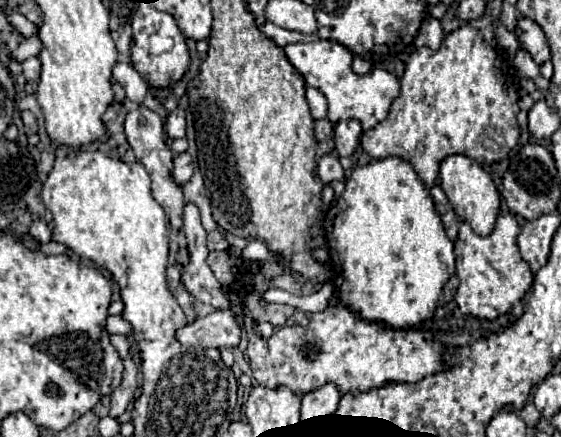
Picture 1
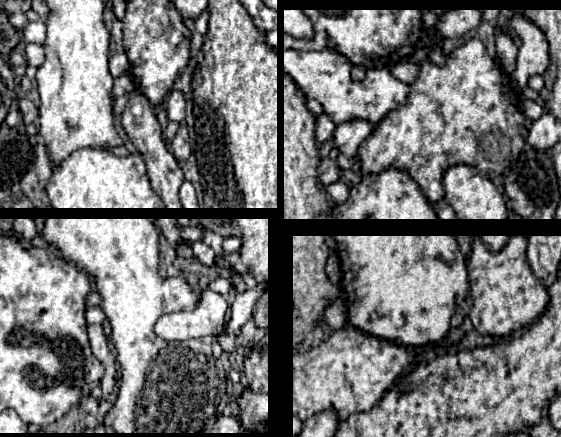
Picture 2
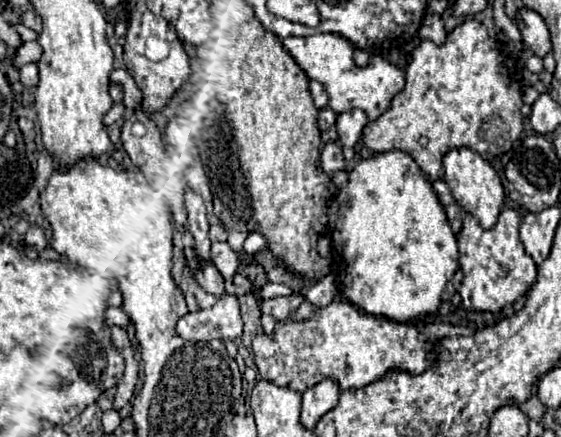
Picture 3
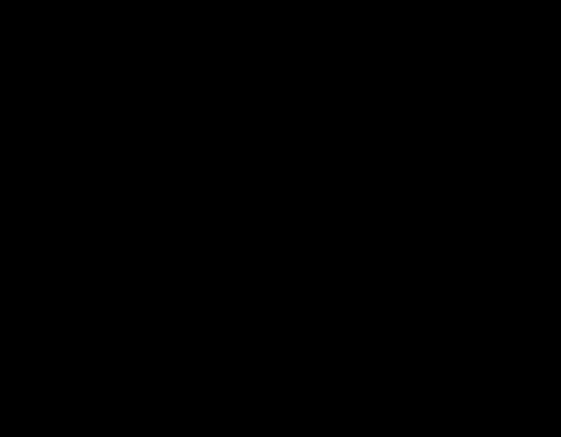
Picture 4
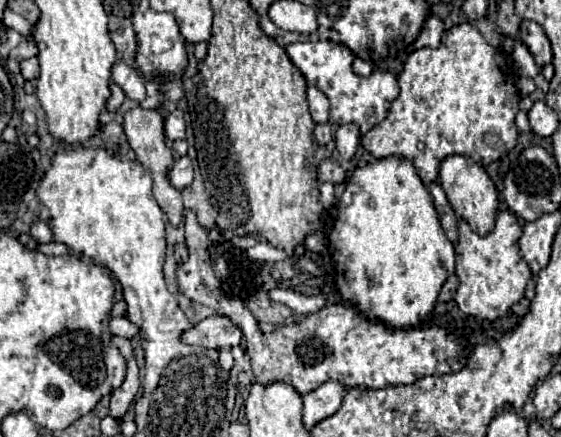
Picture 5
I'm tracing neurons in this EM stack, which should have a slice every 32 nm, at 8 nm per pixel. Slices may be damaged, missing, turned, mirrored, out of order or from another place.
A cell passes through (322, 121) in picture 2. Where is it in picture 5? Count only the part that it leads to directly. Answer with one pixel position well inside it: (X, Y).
(322, 133)

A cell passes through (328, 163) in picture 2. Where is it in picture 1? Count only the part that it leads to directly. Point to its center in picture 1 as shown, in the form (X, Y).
(329, 170)

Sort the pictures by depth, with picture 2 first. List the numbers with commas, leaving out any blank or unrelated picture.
2, 3, 1, 5

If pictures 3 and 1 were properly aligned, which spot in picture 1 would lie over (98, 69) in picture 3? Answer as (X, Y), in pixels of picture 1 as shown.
(101, 62)

